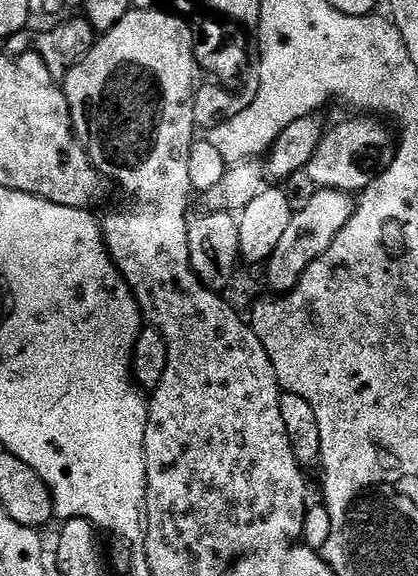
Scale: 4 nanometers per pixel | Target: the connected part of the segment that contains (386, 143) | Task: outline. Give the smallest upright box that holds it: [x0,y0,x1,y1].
[306,117,394,193]

